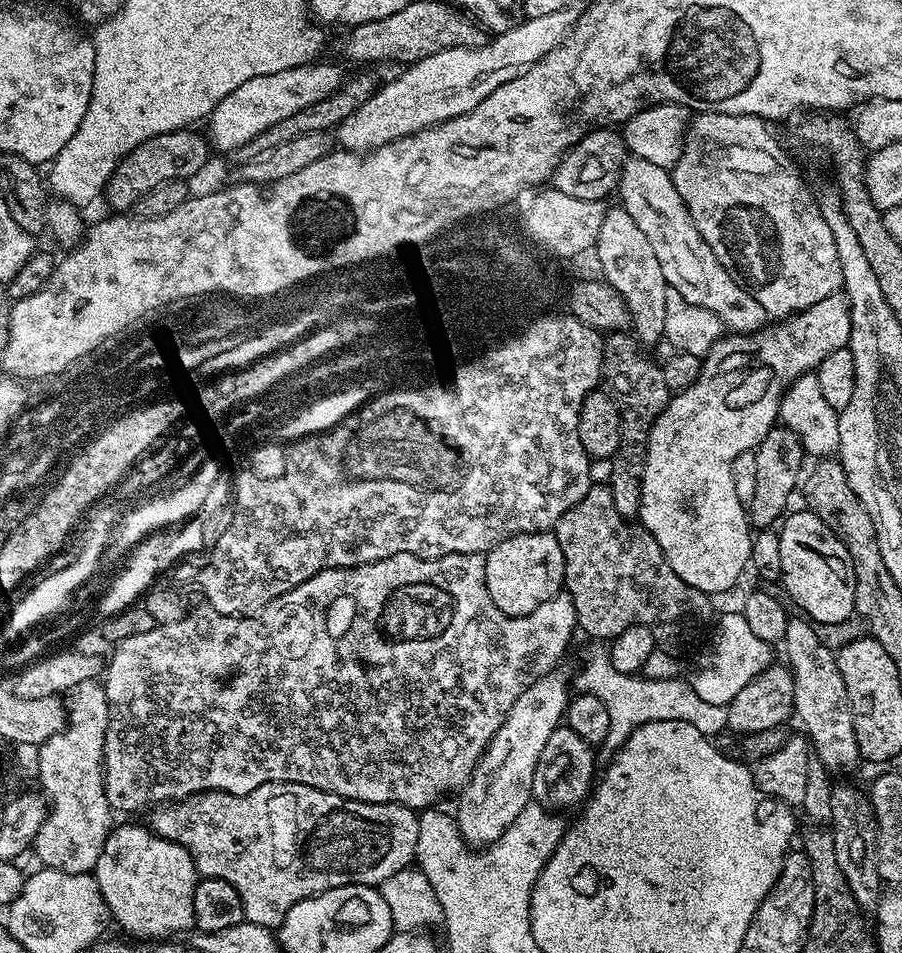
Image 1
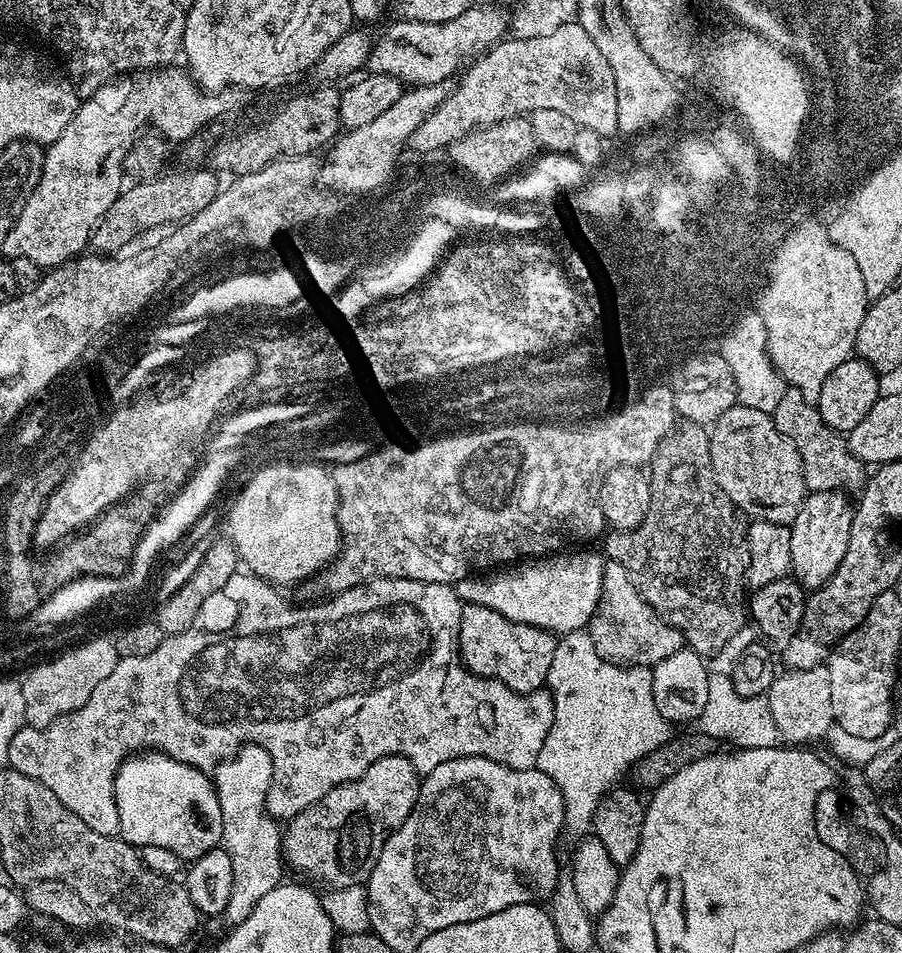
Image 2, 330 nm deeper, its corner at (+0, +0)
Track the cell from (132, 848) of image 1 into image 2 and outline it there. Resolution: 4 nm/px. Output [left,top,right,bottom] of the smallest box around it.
[114,750,222,862]

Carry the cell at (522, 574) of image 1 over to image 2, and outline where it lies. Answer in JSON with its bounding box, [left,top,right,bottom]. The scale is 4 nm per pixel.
[458,604,557,692]

